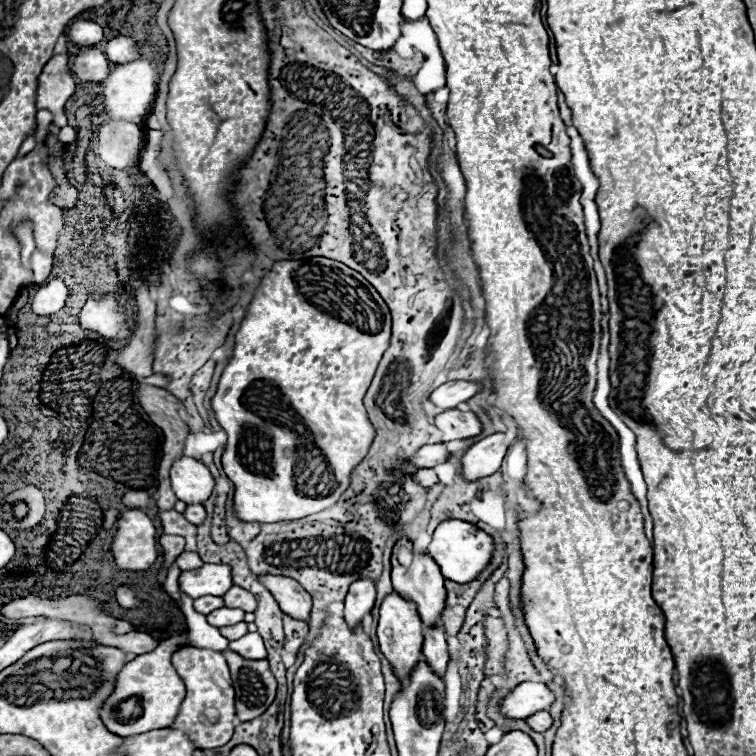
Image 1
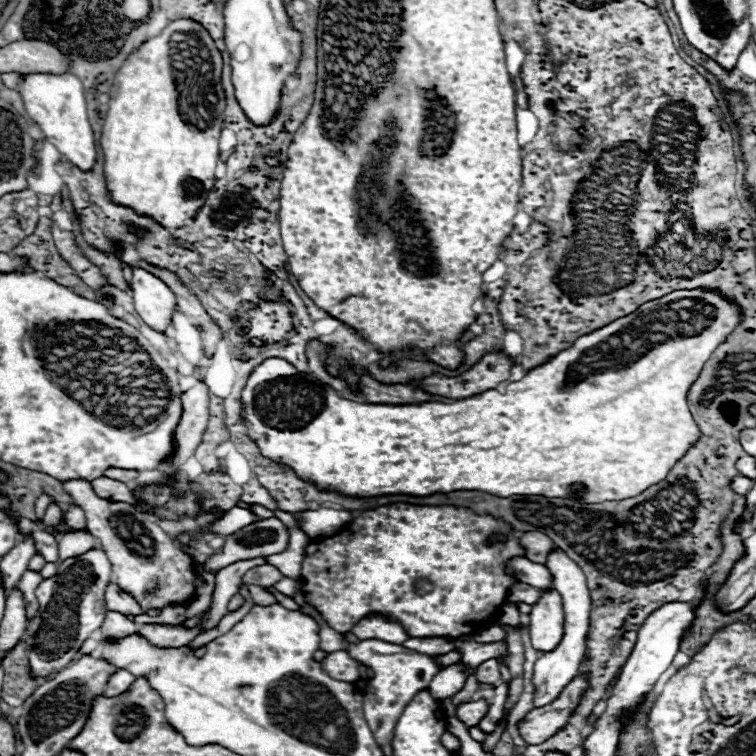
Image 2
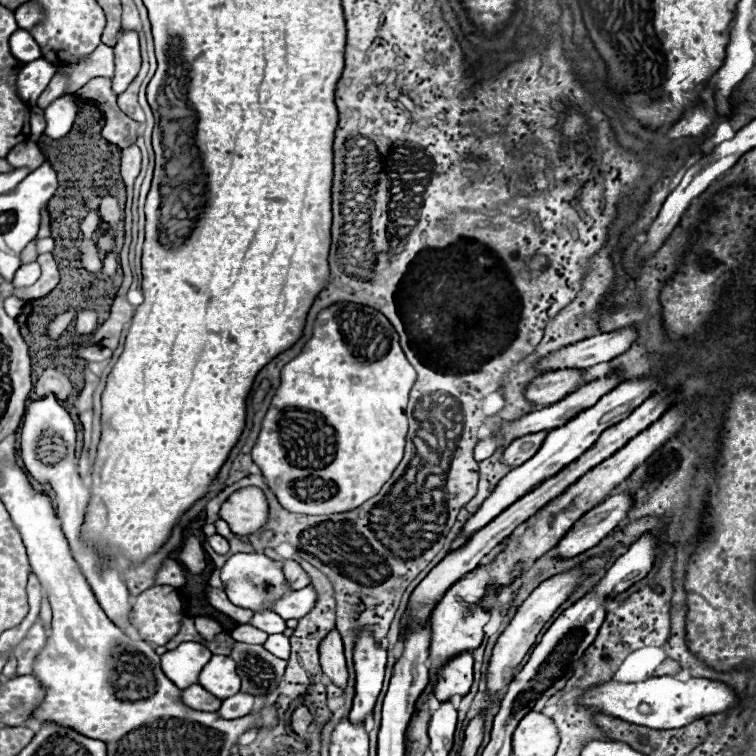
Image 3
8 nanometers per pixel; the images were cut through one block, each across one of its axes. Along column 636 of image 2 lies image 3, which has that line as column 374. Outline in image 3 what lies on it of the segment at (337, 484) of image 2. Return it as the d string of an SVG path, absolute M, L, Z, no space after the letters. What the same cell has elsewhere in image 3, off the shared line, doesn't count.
M336 302L328 308L324 308L314 322L312 338L304 344L302 352L292 358L280 372L280 386L276 388L270 408L262 420L258 440L252 448L252 460L254 464L262 470L262 476L268 484L268 488L274 492L278 502L282 504L284 510L292 514L340 514L354 510L362 506L370 496L380 492L382 484L392 476L394 468L402 460L404 454L404 444L406 444L406 432L408 432L408 418L404 414L406 404L408 404L408 392L416 380L414 368L408 364L400 344L398 344L398 334L388 322L388 318L382 312L376 312L374 308L368 308L364 304L350 304L350 302Z

